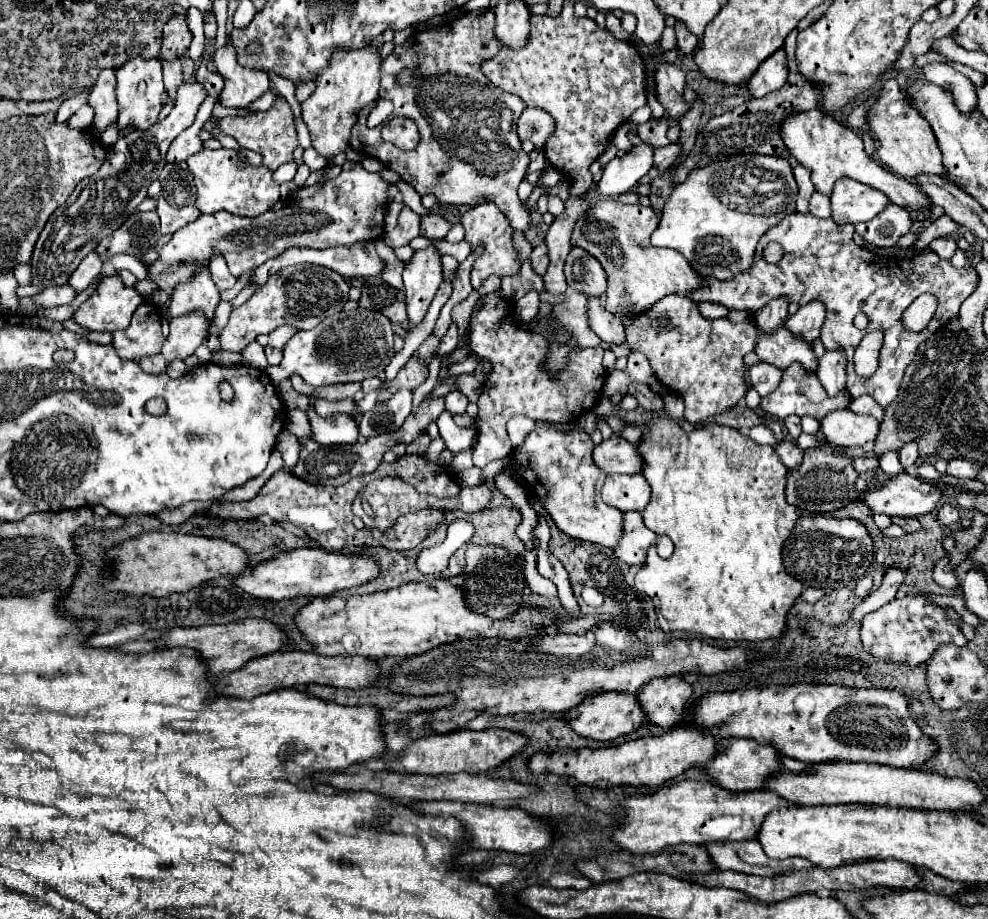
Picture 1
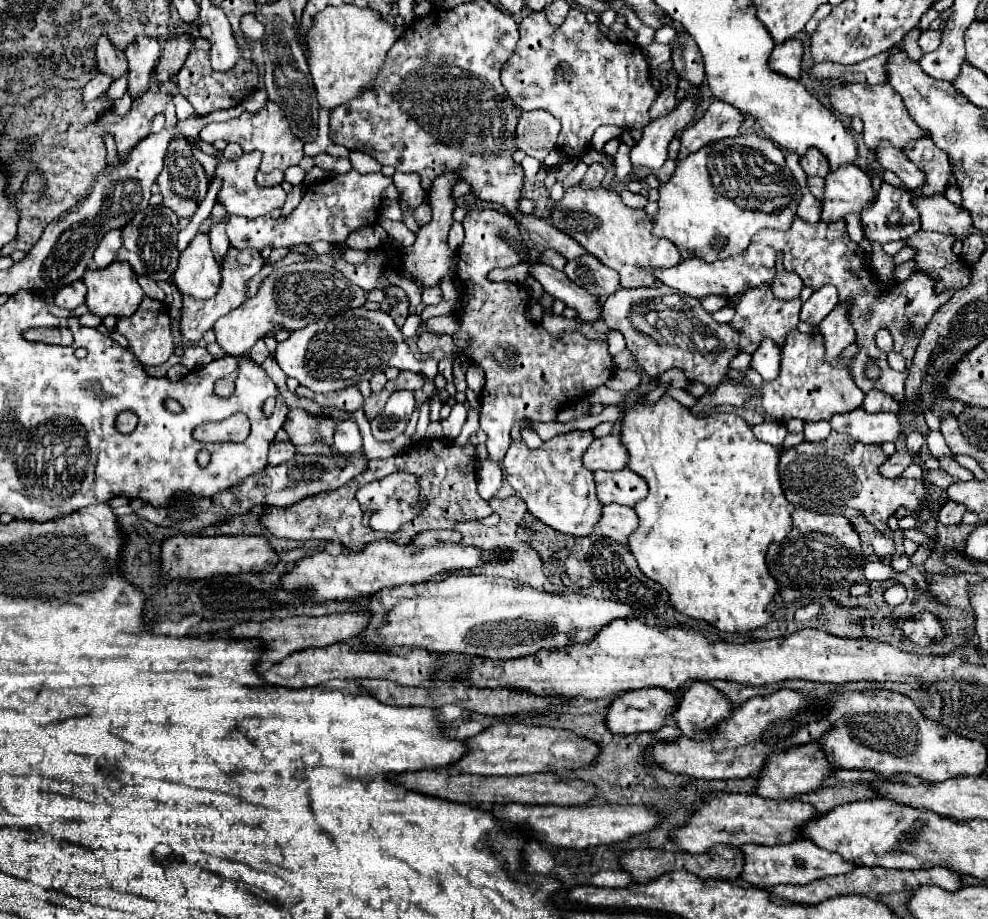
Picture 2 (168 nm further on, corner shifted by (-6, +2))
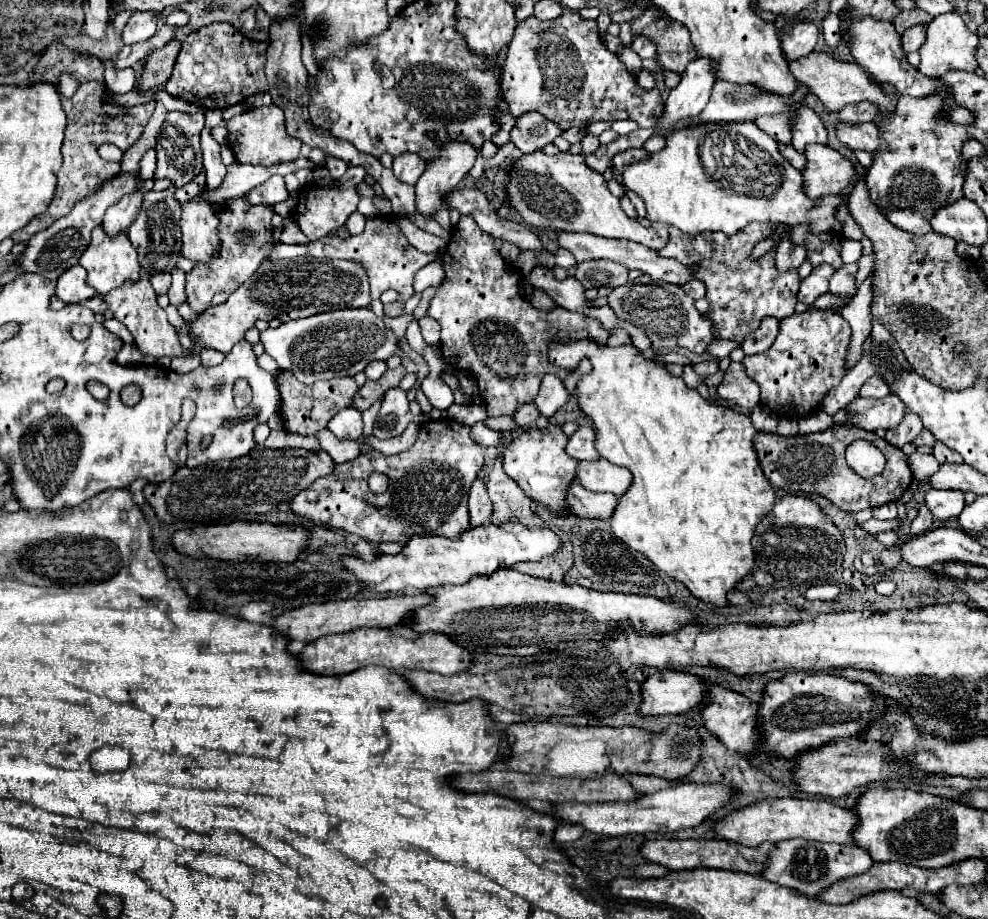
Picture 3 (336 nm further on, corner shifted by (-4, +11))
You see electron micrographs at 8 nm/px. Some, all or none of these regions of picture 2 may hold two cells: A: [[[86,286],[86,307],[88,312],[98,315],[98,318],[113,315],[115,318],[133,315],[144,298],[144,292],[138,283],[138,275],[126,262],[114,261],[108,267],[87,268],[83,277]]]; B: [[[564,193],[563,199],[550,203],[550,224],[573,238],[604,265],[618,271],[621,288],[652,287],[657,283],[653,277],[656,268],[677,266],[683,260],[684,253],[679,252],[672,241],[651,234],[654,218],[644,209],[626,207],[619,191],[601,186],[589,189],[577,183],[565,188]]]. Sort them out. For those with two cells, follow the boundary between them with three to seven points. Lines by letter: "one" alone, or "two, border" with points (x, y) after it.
A: one
B: one

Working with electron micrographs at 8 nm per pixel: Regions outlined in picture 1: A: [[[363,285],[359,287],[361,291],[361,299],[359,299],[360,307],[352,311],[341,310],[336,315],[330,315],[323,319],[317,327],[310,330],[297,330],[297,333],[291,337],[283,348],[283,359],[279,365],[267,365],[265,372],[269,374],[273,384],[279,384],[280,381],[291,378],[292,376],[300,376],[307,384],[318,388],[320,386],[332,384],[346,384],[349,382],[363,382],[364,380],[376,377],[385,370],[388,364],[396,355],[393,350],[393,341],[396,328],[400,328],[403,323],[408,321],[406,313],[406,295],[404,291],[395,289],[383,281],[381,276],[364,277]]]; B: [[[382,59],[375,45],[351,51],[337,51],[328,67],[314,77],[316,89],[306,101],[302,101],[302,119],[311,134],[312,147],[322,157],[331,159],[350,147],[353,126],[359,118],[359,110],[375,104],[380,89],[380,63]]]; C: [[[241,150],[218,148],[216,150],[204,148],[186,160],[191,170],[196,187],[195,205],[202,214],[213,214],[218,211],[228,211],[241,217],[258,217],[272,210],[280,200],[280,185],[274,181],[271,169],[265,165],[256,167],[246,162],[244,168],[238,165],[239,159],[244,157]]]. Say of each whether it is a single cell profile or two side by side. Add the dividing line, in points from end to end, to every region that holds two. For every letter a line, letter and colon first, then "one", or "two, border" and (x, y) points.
A: two, border (360, 306), (378, 310), (396, 327)
B: one
C: one

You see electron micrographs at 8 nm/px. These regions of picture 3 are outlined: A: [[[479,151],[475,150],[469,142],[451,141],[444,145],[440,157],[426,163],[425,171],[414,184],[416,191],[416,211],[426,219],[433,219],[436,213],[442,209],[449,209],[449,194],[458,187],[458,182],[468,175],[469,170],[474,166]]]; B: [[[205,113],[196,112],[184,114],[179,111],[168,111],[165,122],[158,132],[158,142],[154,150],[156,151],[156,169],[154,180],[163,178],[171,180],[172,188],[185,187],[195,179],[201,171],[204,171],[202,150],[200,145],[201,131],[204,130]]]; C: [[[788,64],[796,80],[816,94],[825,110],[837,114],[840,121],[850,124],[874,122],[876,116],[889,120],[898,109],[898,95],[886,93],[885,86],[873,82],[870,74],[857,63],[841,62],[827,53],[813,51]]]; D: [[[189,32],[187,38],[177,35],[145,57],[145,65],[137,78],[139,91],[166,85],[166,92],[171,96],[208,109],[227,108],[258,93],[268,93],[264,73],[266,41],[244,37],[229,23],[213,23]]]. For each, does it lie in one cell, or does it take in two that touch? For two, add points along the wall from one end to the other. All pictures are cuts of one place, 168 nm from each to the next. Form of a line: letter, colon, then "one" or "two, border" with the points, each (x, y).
A: one
B: one
C: two, border (836, 113), (848, 104), (870, 102), (875, 106), (875, 113), (877, 115)
D: two, border (183, 38), (174, 61), (166, 84)

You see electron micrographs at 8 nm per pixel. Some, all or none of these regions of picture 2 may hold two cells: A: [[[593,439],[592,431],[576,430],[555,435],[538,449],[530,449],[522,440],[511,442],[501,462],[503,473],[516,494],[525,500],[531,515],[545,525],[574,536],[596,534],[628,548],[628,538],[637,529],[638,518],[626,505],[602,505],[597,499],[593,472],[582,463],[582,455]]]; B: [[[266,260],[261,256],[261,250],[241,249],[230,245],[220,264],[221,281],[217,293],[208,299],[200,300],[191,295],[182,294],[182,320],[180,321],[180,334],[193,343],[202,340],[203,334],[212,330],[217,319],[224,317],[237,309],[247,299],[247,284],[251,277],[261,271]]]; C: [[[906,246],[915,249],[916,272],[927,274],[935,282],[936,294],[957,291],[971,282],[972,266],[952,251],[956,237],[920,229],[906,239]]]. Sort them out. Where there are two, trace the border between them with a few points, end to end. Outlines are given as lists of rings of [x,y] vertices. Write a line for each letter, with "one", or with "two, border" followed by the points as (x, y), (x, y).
A: two, border (602, 505), (600, 517), (592, 527), (592, 533)
B: one
C: one

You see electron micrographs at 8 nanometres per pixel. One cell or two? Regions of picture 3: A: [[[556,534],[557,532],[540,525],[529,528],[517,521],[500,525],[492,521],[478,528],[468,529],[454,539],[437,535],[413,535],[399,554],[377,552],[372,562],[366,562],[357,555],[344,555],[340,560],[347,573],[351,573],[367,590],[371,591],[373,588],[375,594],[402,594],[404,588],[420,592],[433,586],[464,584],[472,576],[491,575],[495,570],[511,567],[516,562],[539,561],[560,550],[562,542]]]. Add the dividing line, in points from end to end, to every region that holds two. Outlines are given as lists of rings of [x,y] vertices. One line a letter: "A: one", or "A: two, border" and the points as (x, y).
A: one

